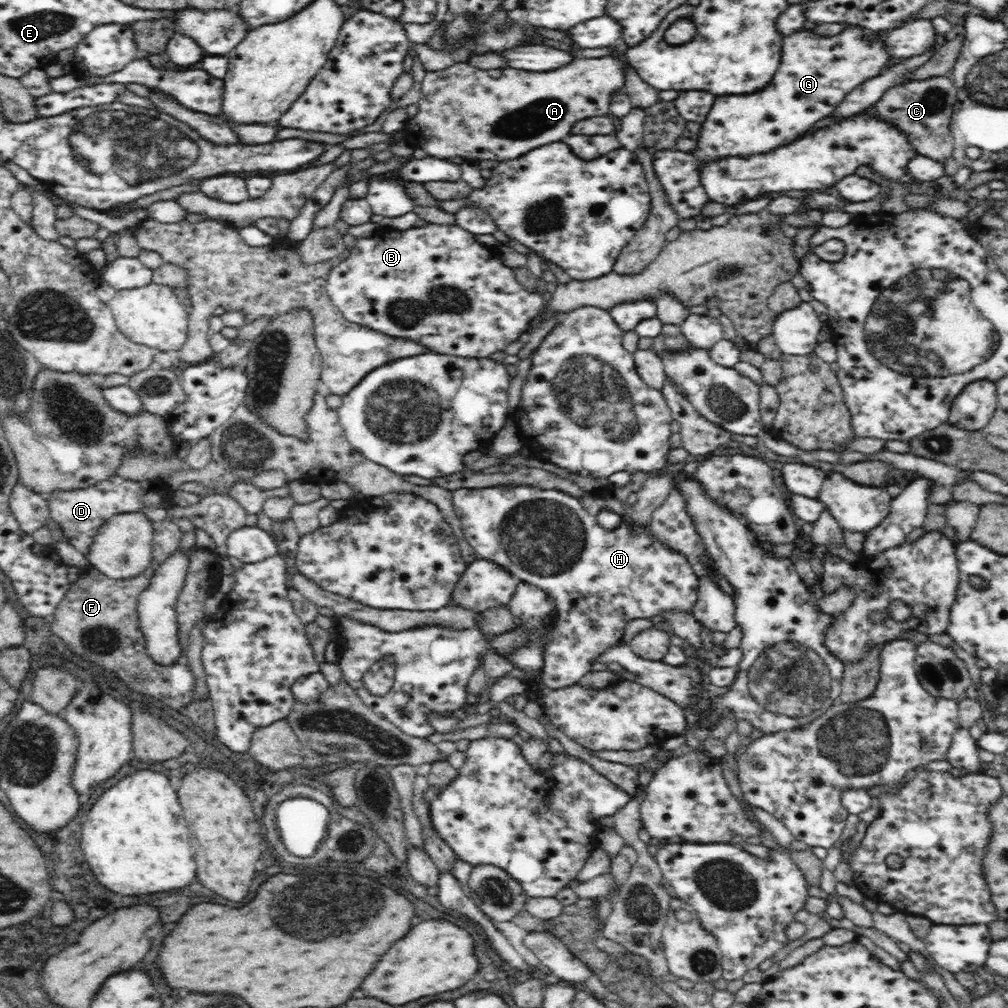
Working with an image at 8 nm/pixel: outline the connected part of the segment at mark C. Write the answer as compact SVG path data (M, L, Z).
M950 75L933 76L925 79L906 81L889 88L882 98L863 112L870 113L906 133L916 154L944 163L953 157L954 138L951 119L957 101L956 86Z

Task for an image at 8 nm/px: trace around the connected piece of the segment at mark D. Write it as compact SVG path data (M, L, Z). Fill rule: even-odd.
M114 474L88 488L56 491L50 493L47 497L50 518L59 524L64 538L82 554L86 555L98 534L99 528L106 524L106 520L110 520L114 515L138 512L144 510L144 508L150 508L150 506L162 508L166 504L166 508L168 508L170 507L167 506L170 496L173 496L173 491L161 478L133 481Z

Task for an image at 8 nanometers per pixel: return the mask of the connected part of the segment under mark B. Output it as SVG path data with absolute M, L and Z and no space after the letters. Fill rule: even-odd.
M428 223L422 227L412 227L397 232L392 231L390 237L360 237L356 239L354 248L350 250L350 256L346 260L335 262L328 276L326 290L335 307L344 315L347 321L371 328L372 331L383 335L394 336L394 338L408 338L412 342L418 342L426 346L430 352L446 354L448 356L459 356L460 358L488 358L494 352L506 350L508 344L518 340L528 331L530 322L538 316L545 302L542 295L537 292L531 293L522 287L516 280L513 268L504 265L500 252L496 248L487 247L475 240L474 235L459 226L438 225Z

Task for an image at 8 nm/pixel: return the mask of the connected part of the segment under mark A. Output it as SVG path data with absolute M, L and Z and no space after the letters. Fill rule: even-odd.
M612 55L603 56L602 58L578 58L574 62L568 62L562 68L556 68L548 71L527 71L517 69L512 66L508 68L494 68L492 70L482 70L466 61L458 61L448 68L426 72L421 82L421 95L418 100L418 113L413 119L420 126L420 131L415 135L414 140L418 143L418 153L434 159L450 160L450 158L463 158L466 161L477 163L481 160L512 160L515 157L523 156L528 152L534 151L534 148L542 147L546 144L552 144L555 141L563 141L566 136L570 135L570 130L579 121L594 117L610 115L610 100L616 92L624 91L624 82L626 82L626 71L622 65L622 59L612 57Z

